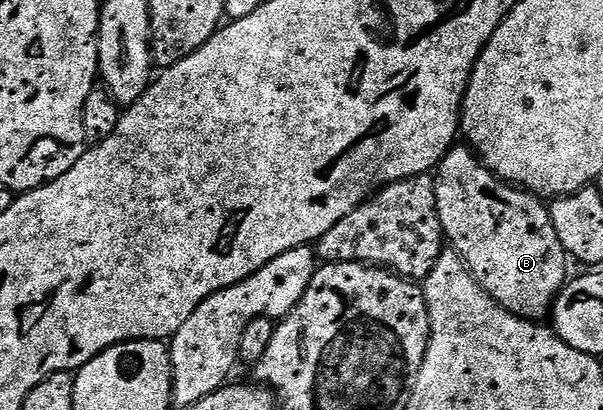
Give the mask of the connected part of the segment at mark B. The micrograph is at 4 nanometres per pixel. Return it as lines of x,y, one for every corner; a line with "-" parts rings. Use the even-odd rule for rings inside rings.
457,143
448,150
448,154
440,161
434,170
436,183
436,198
438,199
438,219
444,228
444,236
447,244
456,250
457,255
464,261
464,266
472,272
472,278
488,292
488,296
504,309
509,309
516,317
522,317
525,321
543,322
551,314
552,305
556,297
563,291
569,280
568,265
570,258
567,251
562,247
558,239
558,231
554,231
551,208
537,194
530,193
514,185
509,185
502,177
497,177
467,144

